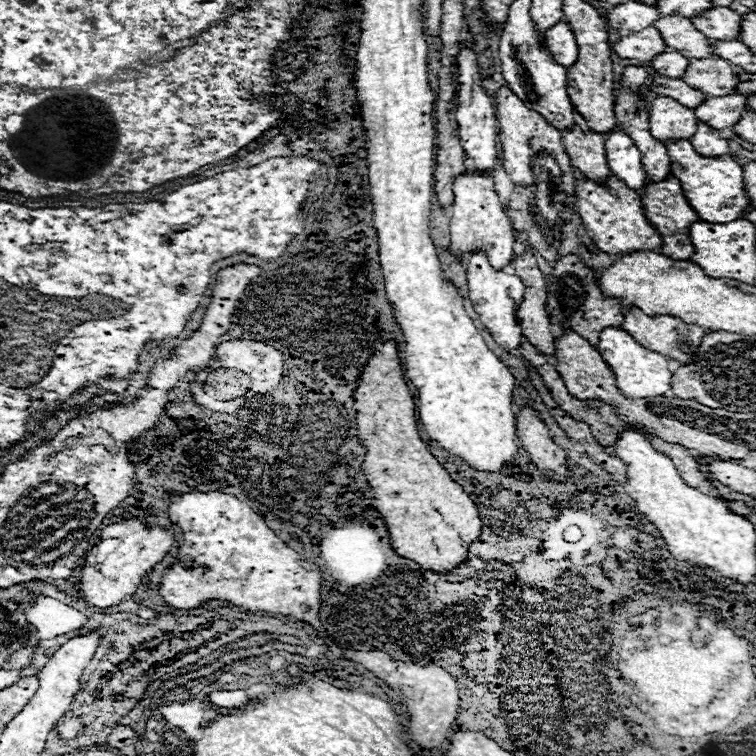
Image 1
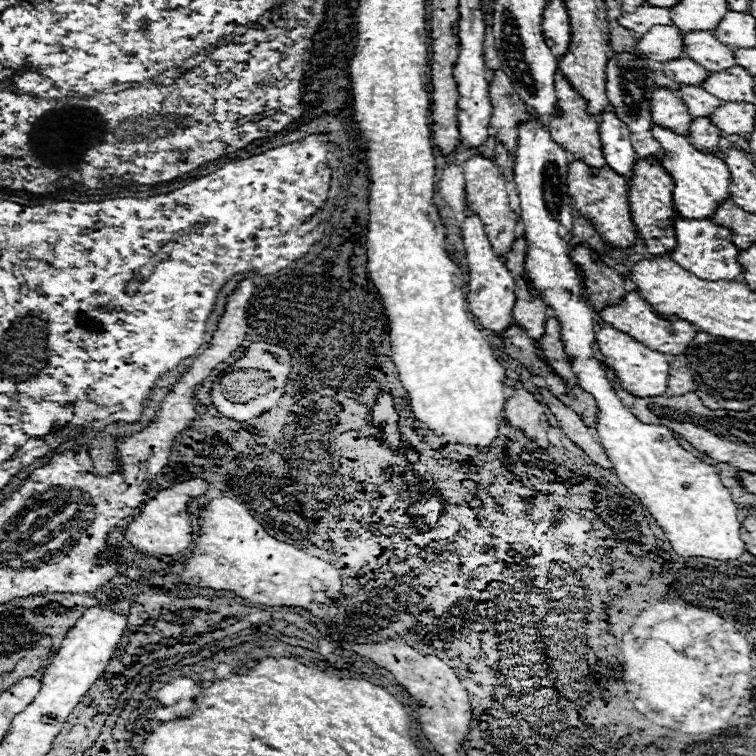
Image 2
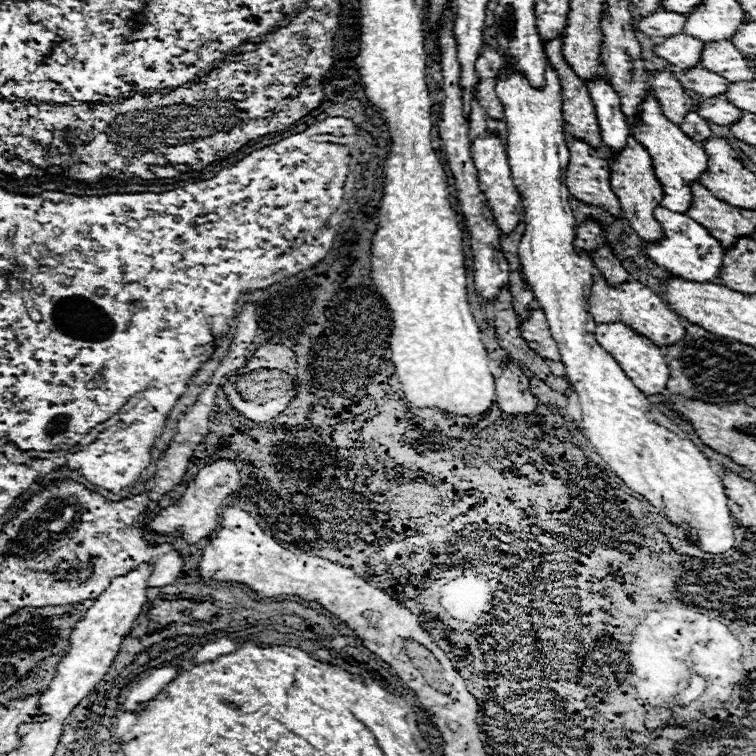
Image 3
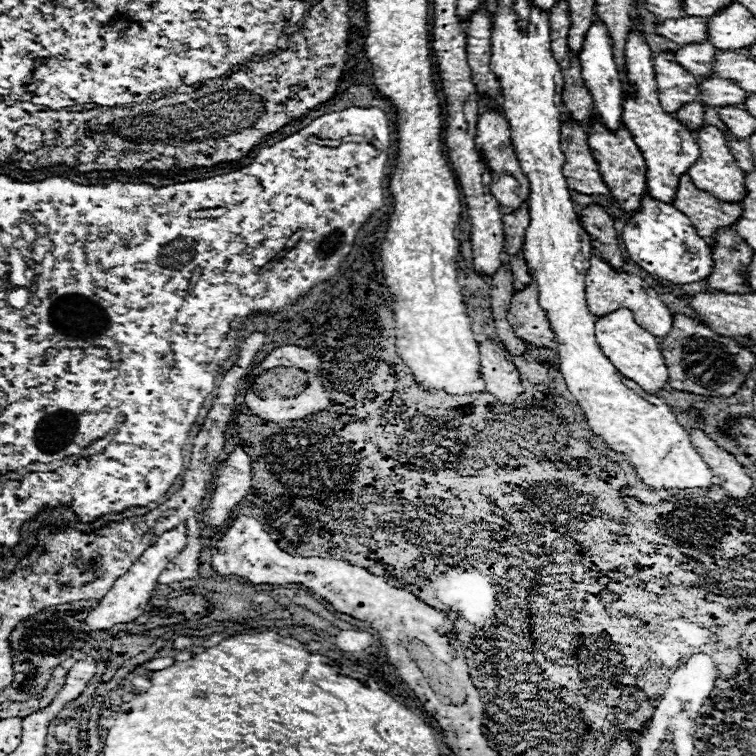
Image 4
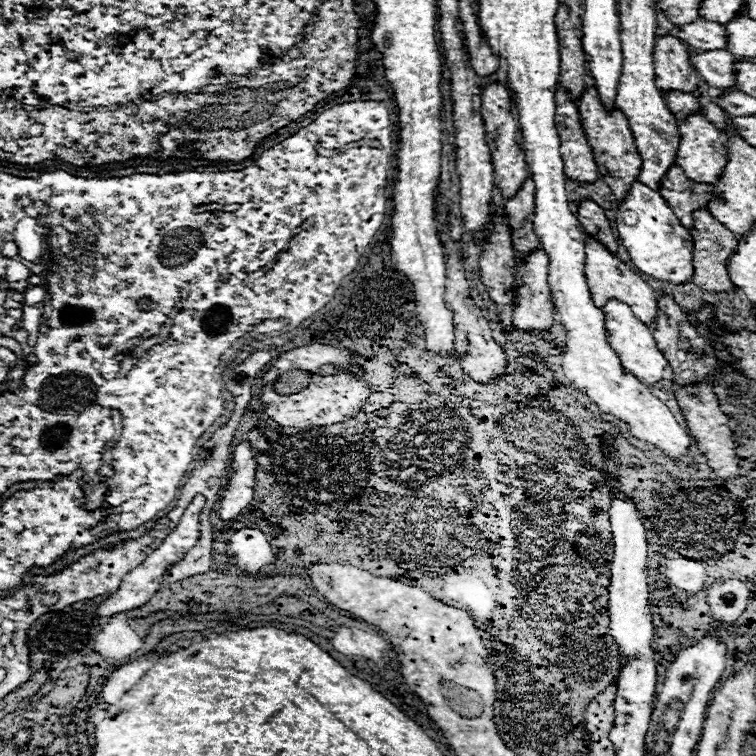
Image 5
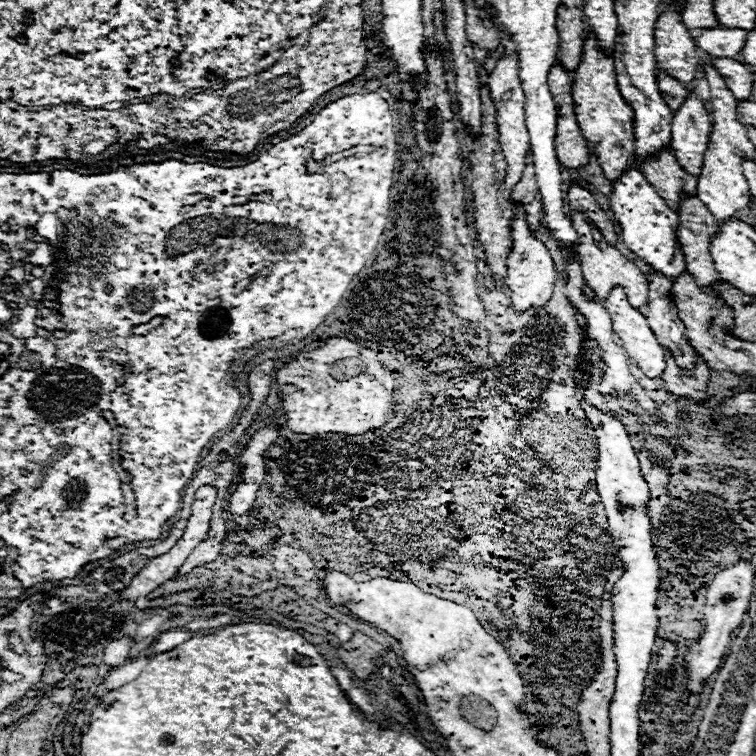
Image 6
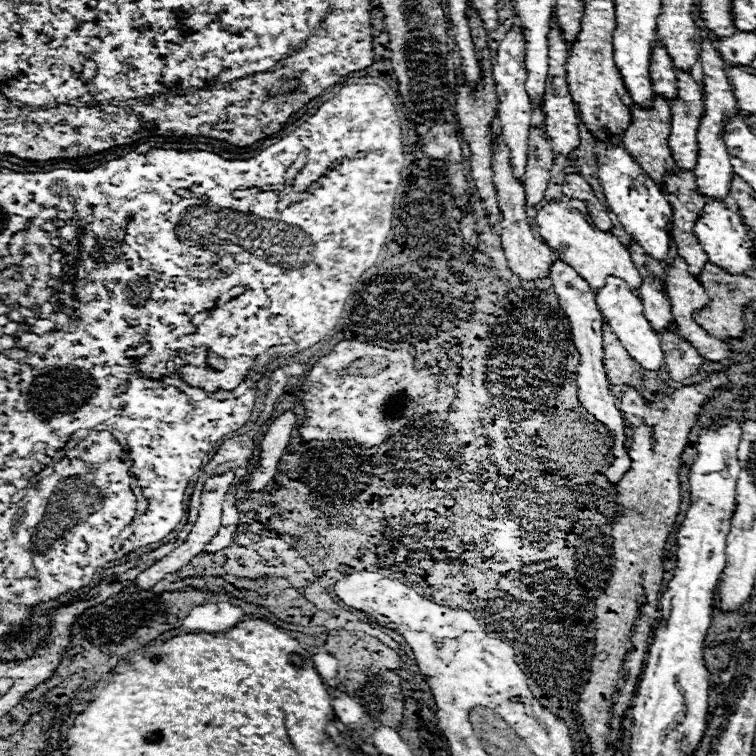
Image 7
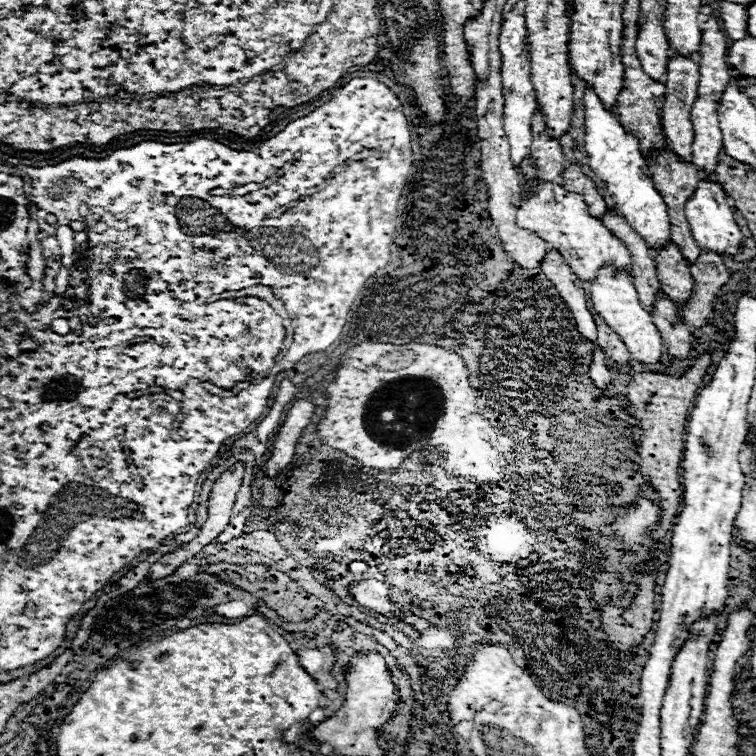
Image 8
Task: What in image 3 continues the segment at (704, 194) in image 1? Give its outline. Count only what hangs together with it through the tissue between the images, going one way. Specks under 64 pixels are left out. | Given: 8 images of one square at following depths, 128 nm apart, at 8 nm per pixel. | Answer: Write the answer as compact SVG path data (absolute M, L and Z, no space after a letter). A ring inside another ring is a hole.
M650 90L644 98L644 104L640 104L640 116L636 118L636 124L630 126L632 136L650 152L650 158L654 162L654 172L658 182L662 184L662 200L660 206L672 210L672 212L686 212L692 200L690 194L690 182L698 180L698 176L706 168L706 152L700 144L696 144L688 134L684 134L676 124L672 124L660 110L660 104Z

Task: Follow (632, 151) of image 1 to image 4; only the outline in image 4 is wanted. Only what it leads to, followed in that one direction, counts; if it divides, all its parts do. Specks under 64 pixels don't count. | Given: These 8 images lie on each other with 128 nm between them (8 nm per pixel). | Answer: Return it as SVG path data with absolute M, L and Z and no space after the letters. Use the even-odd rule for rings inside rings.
M594 18L592 26L588 28L588 34L584 38L582 50L580 50L580 66L582 66L582 78L586 82L586 88L590 90L590 96L594 100L594 108L596 114L600 116L600 120L604 122L606 128L610 130L618 130L620 122L622 122L622 100L624 100L624 92L622 92L622 80L614 62L614 54L612 54L612 38L608 34L608 28Z

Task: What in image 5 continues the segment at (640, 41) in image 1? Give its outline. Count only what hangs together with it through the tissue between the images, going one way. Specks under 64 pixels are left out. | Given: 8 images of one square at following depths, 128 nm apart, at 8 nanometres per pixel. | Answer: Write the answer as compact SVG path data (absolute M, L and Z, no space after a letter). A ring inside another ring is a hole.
M708 50L692 56L692 66L700 72L700 78L716 88L736 88L736 60L728 50Z

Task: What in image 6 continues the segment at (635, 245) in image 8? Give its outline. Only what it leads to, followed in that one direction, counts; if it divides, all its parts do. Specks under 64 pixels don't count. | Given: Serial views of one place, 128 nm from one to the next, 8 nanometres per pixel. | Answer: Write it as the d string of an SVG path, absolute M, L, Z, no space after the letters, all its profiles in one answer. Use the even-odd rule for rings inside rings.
M650 268L648 274L648 304L644 308L644 316L648 318L648 326L656 332L660 344L664 344L682 368L694 368L694 356L698 356L686 340L686 328L682 320L678 320L678 310L672 302L672 278L654 272ZM690 348L690 352L688 352Z

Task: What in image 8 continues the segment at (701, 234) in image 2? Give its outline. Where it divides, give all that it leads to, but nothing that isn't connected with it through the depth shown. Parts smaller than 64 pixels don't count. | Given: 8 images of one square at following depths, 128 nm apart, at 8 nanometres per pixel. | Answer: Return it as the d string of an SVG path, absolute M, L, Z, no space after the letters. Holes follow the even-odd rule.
M592 88L584 90L584 126L586 126L586 152L588 166L604 182L608 194L614 200L616 212L646 240L650 248L660 248L670 240L668 212L662 196L654 188L652 176L646 166L646 158L640 152L640 140L630 134L612 110L606 110Z

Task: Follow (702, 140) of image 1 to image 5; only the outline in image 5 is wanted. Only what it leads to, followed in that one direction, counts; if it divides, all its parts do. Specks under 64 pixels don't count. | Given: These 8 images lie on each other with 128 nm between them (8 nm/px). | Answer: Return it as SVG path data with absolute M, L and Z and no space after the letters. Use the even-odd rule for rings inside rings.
M680 90L668 92L668 94L664 94L664 98L666 98L668 108L672 108L674 114L684 114L684 116L688 116L688 114L692 114L694 110L700 108L700 102L698 102L698 98L696 98L694 94L686 94L686 92L680 92Z

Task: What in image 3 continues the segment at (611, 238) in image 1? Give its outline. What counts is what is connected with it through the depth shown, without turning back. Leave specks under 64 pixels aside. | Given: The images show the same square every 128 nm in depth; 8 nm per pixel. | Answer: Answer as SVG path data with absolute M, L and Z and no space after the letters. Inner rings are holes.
M568 140L568 150L568 192L586 204L604 206L610 214L618 216L622 208L610 186L608 162L590 144L584 144L584 140Z

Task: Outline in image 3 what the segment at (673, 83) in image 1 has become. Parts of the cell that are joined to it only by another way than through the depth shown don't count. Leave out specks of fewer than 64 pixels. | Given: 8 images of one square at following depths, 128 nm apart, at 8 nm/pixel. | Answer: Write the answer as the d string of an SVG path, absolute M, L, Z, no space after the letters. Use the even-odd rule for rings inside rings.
M700 98L700 106L696 110L704 120L710 120L720 126L732 126L736 120L740 120L742 112L726 98Z

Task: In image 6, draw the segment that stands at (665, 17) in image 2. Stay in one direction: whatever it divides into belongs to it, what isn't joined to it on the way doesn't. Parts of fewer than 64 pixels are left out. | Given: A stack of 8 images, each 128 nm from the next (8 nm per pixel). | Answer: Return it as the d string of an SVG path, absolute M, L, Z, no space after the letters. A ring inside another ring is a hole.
M712 28L704 30L702 36L696 38L696 44L710 56L738 58L746 44L746 36L748 32L738 28Z

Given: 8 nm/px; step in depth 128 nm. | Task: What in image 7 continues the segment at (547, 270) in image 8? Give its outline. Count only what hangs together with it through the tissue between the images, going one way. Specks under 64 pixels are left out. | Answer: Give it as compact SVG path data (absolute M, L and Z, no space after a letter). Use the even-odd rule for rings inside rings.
M554 260L552 268L550 268L550 274L548 278L552 280L552 286L558 294L558 300L560 300L560 306L564 308L564 312L568 314L568 320L570 320L570 326L572 326L572 336L574 336L574 346L578 348L580 352L580 366L578 366L578 374L576 374L576 380L578 380L578 398L582 402L582 406L596 416L598 422L602 422L612 434L614 434L614 446L612 446L612 454L616 456L614 464L608 468L606 476L612 484L618 484L622 474L628 472L630 468L630 458L628 458L628 450L624 448L624 418L620 416L620 410L616 408L616 398L614 394L610 392L610 382L608 382L608 376L606 376L606 368L604 368L604 348L602 348L602 312L598 310L596 306L596 296L594 292L590 290L590 286L562 260Z

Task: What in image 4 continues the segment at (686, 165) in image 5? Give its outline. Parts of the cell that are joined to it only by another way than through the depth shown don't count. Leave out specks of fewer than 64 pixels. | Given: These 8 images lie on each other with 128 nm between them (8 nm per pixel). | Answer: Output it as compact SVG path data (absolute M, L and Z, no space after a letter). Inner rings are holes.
M702 126L696 132L696 142L698 142L698 150L700 150L700 158L688 168L688 176L692 178L694 186L710 192L712 196L718 196L724 202L740 202L740 198L744 196L744 172L738 168L738 162L734 160L728 144L726 144L726 136L722 130L718 130L716 126Z

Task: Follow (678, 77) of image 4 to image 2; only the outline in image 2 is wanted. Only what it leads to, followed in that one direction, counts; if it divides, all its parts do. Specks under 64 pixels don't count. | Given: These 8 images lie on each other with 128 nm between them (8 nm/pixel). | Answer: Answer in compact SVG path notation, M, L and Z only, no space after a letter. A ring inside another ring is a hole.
M656 88L652 102L650 102L652 122L664 128L672 128L676 134L686 136L688 126L692 122L692 116L686 108L686 104L676 96L672 88Z

